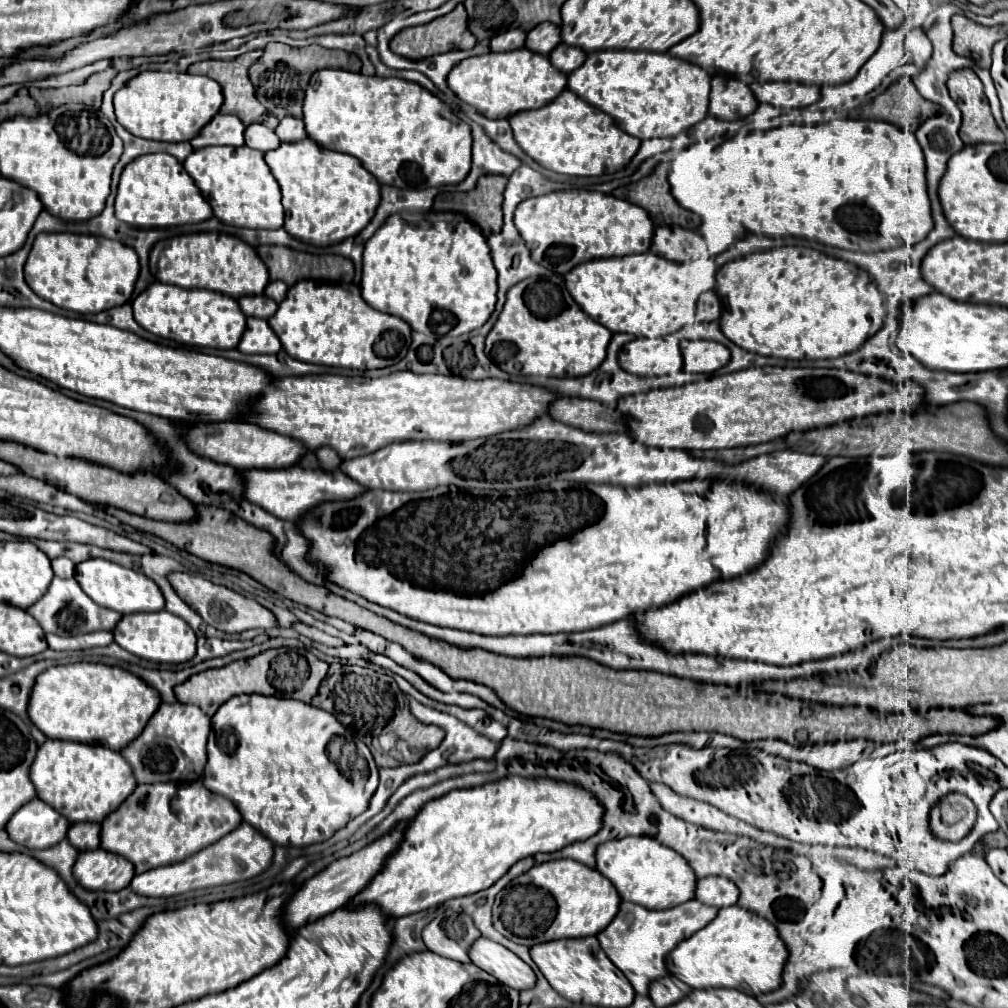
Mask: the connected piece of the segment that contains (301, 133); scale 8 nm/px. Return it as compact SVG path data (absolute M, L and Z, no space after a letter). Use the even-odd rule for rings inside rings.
M284 117L276 127L276 135L280 137L280 141L300 141L306 137L304 121L298 117Z

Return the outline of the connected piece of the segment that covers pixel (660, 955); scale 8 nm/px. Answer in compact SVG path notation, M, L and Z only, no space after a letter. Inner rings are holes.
M690 899L678 907L664 909L664 911L650 911L636 903L620 903L620 909L616 917L610 921L610 925L598 933L598 941L602 951L608 955L608 959L626 975L630 985L638 995L648 993L648 985L654 979L660 979L668 975L666 971L666 955L686 937L696 933L698 929L706 927L714 917L718 909L704 905L696 899Z

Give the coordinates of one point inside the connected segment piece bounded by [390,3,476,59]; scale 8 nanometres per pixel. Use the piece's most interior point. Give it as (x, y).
(443, 34)

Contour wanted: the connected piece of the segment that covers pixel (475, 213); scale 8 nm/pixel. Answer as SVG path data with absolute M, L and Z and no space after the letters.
M482 175L468 193L454 193L444 211L458 211L474 221L488 237L502 229L502 191L508 179L502 175Z

